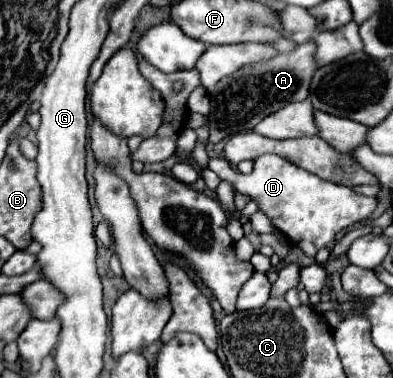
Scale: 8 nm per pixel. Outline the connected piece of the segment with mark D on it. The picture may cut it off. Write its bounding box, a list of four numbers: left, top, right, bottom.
[209,153,377,259]

